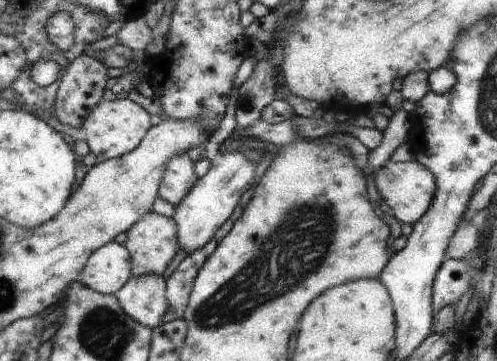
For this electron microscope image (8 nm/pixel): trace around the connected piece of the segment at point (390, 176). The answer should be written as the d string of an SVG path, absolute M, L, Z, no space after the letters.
M387 160L382 167L373 172L376 191L384 209L408 229L413 223L424 215L424 211L432 203L432 195L436 189L434 178L426 167L422 167L416 160L407 162L393 162Z

